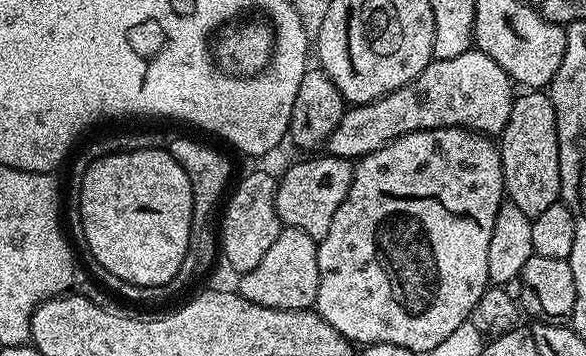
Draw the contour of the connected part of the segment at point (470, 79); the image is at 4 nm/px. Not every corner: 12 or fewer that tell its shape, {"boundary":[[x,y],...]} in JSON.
{"boundary":[[482,50],[350,105],[334,158],[444,126],[499,136],[515,86]]}

